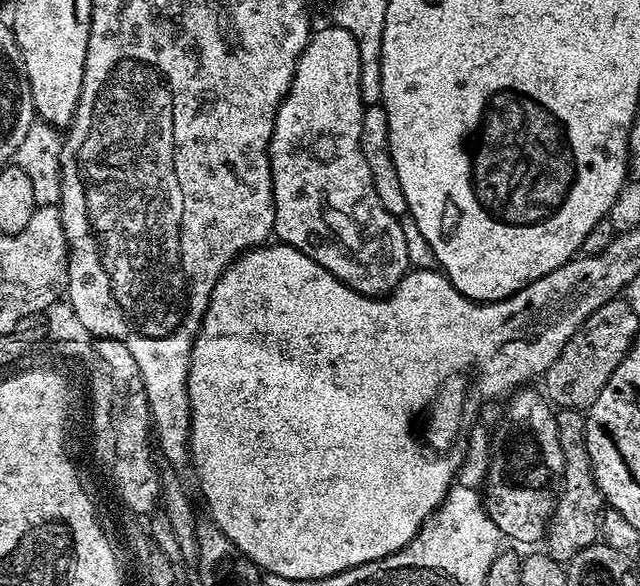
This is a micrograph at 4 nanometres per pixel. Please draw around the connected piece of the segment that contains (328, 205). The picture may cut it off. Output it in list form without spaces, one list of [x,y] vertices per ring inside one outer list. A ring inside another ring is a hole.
[[[328,27],[318,32],[316,29],[300,49],[289,92],[281,99],[273,123],[273,133],[269,139],[275,206],[273,231],[280,243],[289,244],[307,254],[354,292],[384,298],[410,271],[407,243],[400,219],[387,214],[387,210],[383,210],[383,202],[379,202],[379,194],[375,194],[375,182],[371,182],[371,169],[367,166],[367,158],[363,158],[359,142],[367,107],[361,100],[359,86],[359,42],[355,42],[347,30]]]

